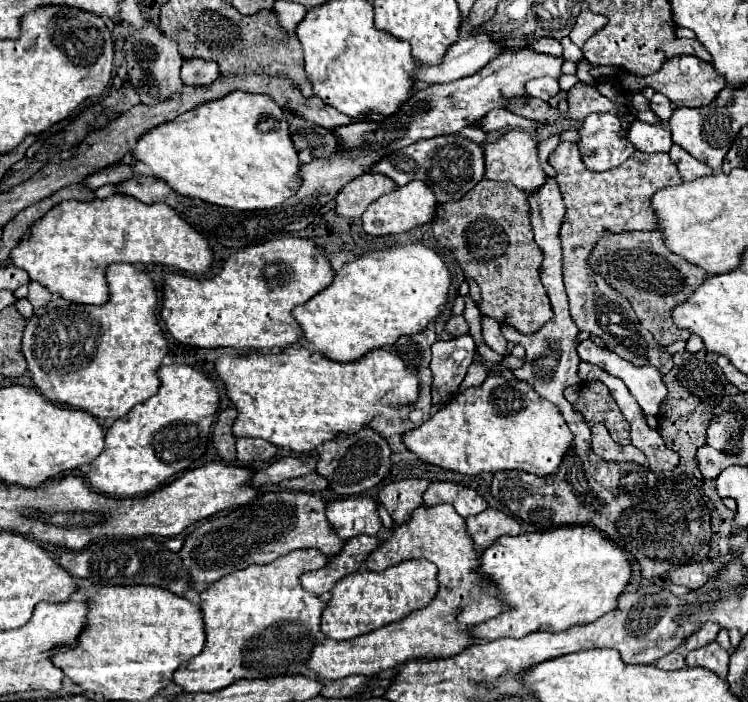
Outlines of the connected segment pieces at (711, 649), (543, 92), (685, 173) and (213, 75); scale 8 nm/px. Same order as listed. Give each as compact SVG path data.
M715 640L709 642L705 648L697 648L687 654L685 658L687 666L703 666L707 670L713 670L719 678L727 678L729 672L729 652L723 650Z
M543 76L543 78L531 80L529 84L525 84L525 88L527 88L529 96L547 102L549 98L557 96L557 92L559 92L559 80L551 78L551 76Z
M673 146L669 150L669 156L671 160L677 164L679 168L679 174L685 182L689 180L695 180L695 178L701 178L701 176L709 176L709 174L715 174L713 168L707 168L703 162L699 162L697 158L693 158L689 152L685 152L681 146Z
M185 60L181 68L181 78L183 84L187 86L209 86L213 80L217 80L219 68L215 62L205 62L205 60Z

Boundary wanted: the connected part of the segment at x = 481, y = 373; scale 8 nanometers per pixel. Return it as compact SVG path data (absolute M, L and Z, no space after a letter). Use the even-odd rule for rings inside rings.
M473 362L473 364L469 366L469 372L467 372L463 384L459 386L459 392L461 392L461 390L467 390L467 388L471 388L471 386L481 386L481 382L483 382L485 378L487 378L487 368L485 368L483 364L479 364L479 362Z

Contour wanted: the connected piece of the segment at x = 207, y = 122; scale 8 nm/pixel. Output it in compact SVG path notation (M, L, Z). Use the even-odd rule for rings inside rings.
M237 90L221 100L201 104L177 116L173 122L153 128L139 138L133 154L139 162L147 164L157 178L165 180L183 196L201 198L209 204L235 210L269 210L293 196L303 182L299 176L299 152L295 150L289 132L287 114L275 104L273 98Z

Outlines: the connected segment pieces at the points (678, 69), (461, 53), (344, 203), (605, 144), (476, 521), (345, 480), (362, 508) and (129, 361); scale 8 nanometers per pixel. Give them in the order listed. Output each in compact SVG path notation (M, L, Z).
M681 56L677 58L671 58L671 60L665 60L665 64L661 66L661 70L657 74L651 74L651 76L637 77L633 74L620 73L618 75L620 83L625 90L631 92L642 90L645 87L651 87L655 92L667 96L673 106L691 106L691 108L701 108L701 106L709 106L717 94L727 86L725 78L719 76L715 72L715 68L707 62L701 62L697 60L695 56L685 56L685 58L691 58L691 62L683 62Z
M473 34L467 38L459 38L449 52L445 54L443 64L439 66L421 66L417 78L435 84L435 82L453 82L463 76L475 74L489 60L493 60L501 48L489 40L485 34Z
M367 172L353 182L349 182L335 198L337 202L337 214L347 218L361 218L365 208L373 204L373 200L379 200L381 196L393 192L397 184L389 180L389 176Z
M589 114L581 132L579 150L589 170L609 170L623 164L635 146L621 136L621 120L613 114Z
M487 508L485 512L467 518L467 530L473 536L475 550L483 552L501 536L517 536L521 532L521 526L509 514L495 508Z
M369 426L353 436L341 436L341 440L331 440L323 444L315 472L329 480L329 488L339 496L355 496L377 486L391 468L389 444Z
M355 496L329 502L325 514L343 540L349 540L359 534L375 536L383 526L377 512L377 502L369 496Z
M111 264L107 268L107 282L111 296L103 306L73 304L59 298L33 310L23 336L23 356L27 358L35 386L45 398L61 406L85 410L101 420L119 420L133 406L157 394L161 386L157 370L169 354L169 346L157 322L155 282L133 264Z

